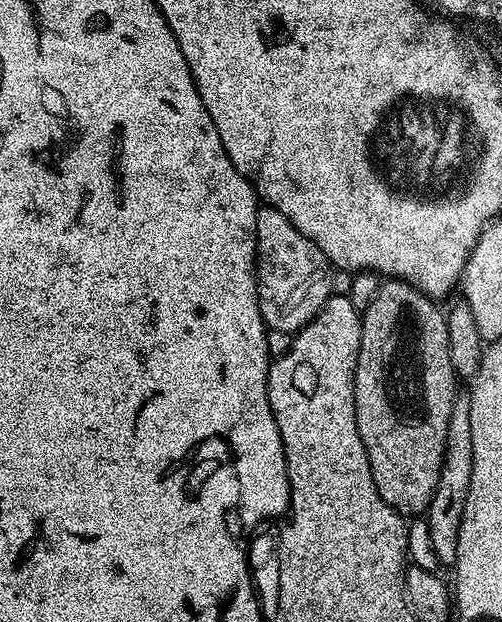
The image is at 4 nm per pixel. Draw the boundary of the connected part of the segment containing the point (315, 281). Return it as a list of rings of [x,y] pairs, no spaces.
[[[266,204],[260,205],[257,216],[257,232],[255,233],[255,281],[257,282],[257,296],[263,322],[268,330],[280,330],[294,335],[305,324],[312,322],[317,312],[331,297],[331,276],[333,267],[326,256],[301,233],[296,226],[277,208]]]

